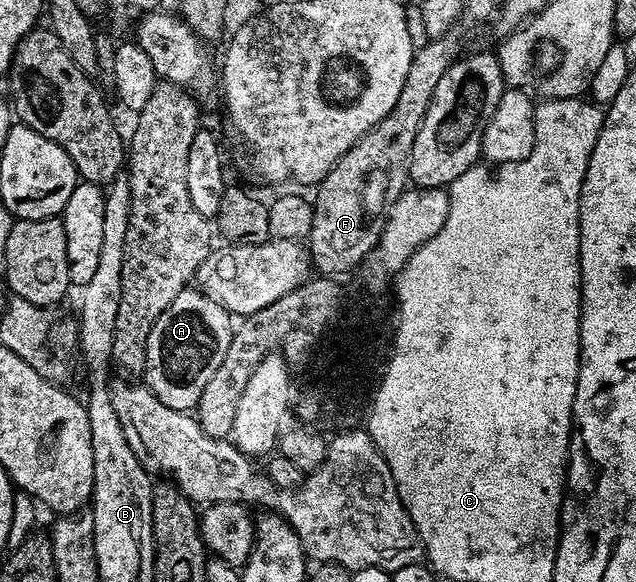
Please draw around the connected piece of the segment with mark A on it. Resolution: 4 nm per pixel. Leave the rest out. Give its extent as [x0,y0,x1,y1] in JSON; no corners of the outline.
[146,288,233,410]

